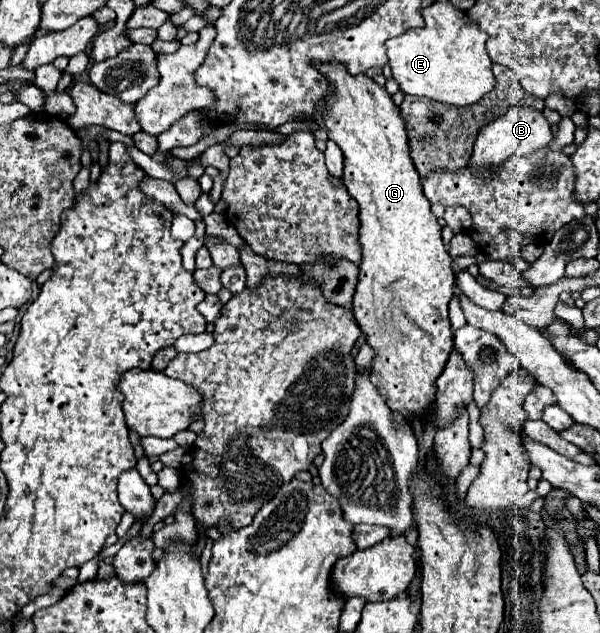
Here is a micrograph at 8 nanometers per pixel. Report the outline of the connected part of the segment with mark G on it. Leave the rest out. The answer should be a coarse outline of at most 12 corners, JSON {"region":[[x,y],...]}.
{"region":[[325,63],[371,383],[411,423],[453,351],[451,257],[405,121]]}

